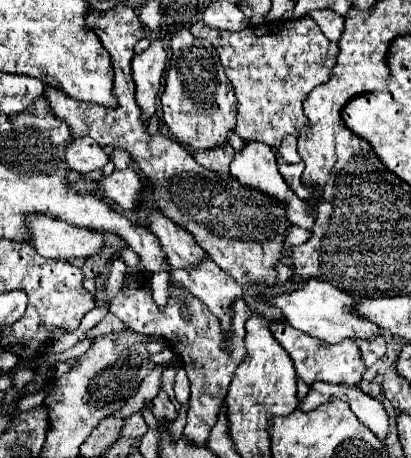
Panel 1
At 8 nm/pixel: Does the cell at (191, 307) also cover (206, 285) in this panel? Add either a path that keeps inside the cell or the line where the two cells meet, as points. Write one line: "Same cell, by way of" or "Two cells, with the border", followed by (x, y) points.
Two cells, with the border (172, 281), (182, 282), (183, 286), (187, 287), (193, 296), (196, 296), (203, 304), (206, 304), (209, 310), (221, 321), (224, 330)

